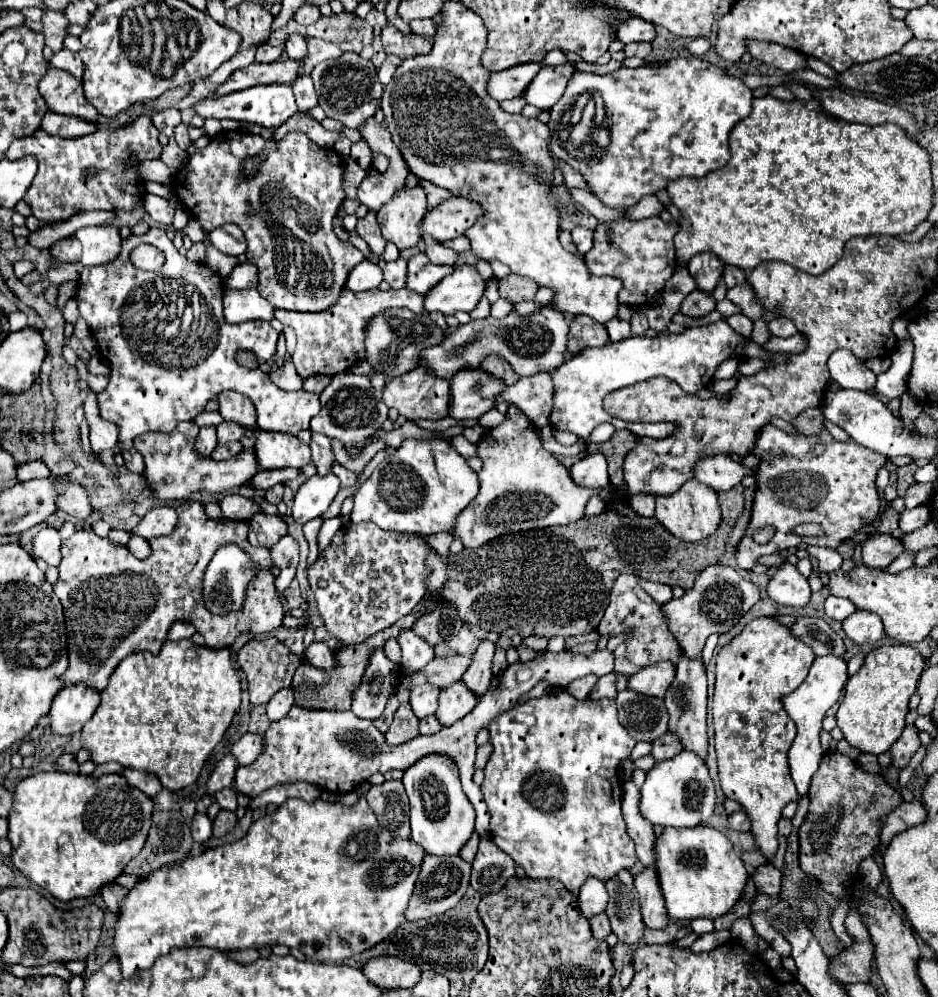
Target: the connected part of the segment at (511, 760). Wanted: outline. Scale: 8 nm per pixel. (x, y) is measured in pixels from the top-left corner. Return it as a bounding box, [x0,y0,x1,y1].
[481,690,637,892]

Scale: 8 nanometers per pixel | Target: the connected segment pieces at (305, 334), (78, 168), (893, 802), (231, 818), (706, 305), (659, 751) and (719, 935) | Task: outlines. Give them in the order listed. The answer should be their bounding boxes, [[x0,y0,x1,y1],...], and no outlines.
[[275,288,423,378],[7,116,161,224],[799,752,901,898],[213,810,237,838],[681,290,715,316],[651,732,683,762],[689,930,731,953]]

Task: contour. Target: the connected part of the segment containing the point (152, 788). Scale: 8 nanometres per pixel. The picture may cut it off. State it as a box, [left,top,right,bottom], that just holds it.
[121,770,161,796]

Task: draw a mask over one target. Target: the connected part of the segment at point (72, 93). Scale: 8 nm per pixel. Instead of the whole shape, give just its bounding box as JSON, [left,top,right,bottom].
[39,66,97,122]

